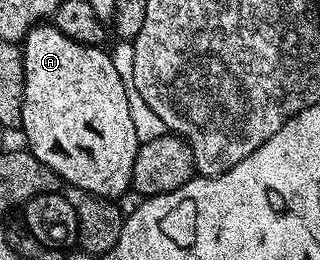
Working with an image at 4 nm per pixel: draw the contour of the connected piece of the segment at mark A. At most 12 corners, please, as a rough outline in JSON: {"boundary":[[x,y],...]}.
{"boundary":[[38,23],[20,132],[85,195],[121,199],[139,144],[104,48]]}

